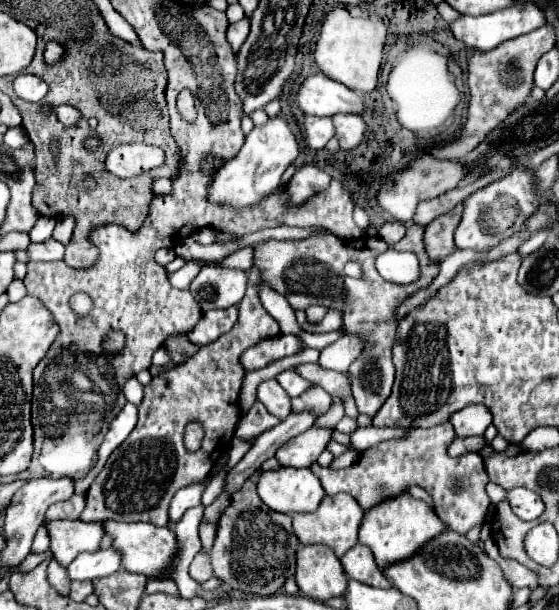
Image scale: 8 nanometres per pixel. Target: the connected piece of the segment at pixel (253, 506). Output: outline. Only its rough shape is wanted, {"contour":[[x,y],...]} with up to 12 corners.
{"contour":[[256,482],[230,496],[212,546],[214,574],[276,594],[296,574],[292,518]]}

